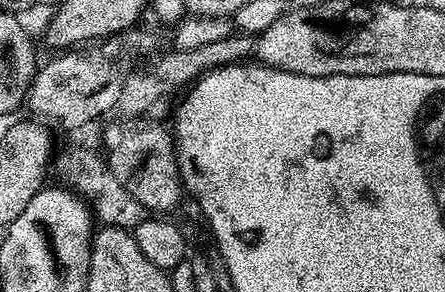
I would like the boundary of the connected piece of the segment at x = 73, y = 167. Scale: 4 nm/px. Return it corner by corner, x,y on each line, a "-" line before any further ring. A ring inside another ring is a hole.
73,146
61,151
55,158
55,172
61,176
60,180
66,187
74,189
84,199
94,202
96,219
105,226
114,228
135,229
139,224
149,218
148,209
137,198
128,193
112,170
108,161
100,154
81,146

